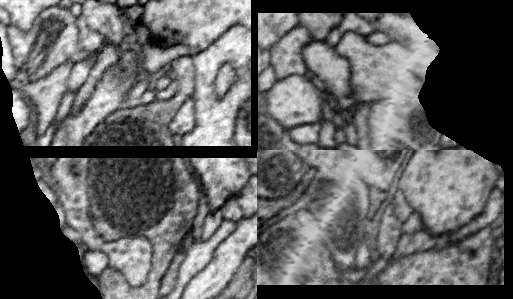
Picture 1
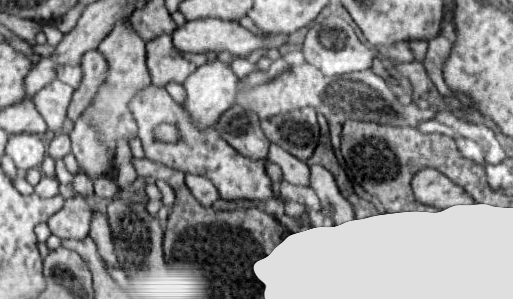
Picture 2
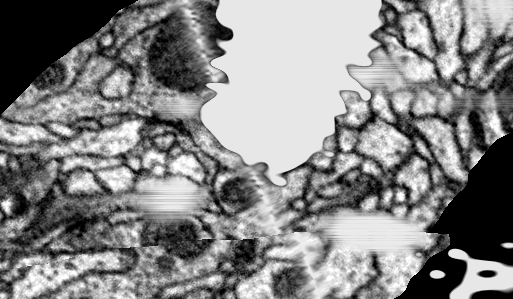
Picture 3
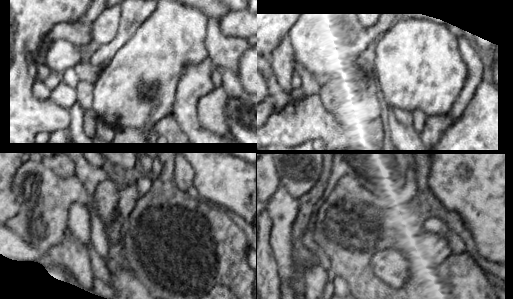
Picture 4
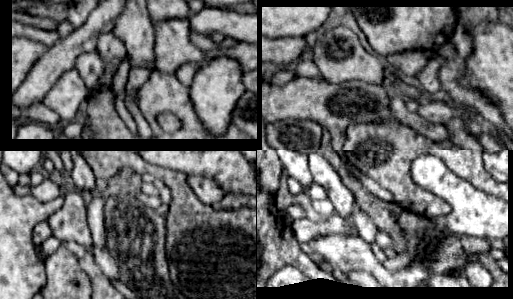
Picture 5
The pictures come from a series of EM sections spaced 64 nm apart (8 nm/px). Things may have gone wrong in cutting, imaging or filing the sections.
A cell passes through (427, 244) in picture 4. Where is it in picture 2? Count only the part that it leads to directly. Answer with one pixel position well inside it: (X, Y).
(469, 150)

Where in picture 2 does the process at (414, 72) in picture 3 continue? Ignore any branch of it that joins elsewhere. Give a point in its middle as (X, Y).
(71, 75)

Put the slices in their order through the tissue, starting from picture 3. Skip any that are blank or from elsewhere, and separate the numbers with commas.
3, 5, 2, 1, 4

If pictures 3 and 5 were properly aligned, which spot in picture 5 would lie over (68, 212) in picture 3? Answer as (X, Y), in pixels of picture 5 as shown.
(419, 228)

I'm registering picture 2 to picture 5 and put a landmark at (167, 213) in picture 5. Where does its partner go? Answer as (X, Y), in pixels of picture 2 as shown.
(168, 212)

